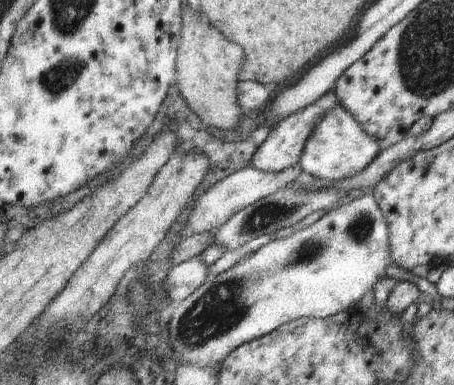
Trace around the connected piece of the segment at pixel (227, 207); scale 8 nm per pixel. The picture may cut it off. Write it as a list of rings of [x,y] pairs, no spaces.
[[[295,164],[292,168],[287,168],[282,172],[263,172],[255,166],[249,166],[231,174],[231,176],[221,180],[219,184],[215,184],[198,198],[195,210],[190,208],[186,219],[182,221],[184,223],[184,231],[182,232],[186,237],[211,232],[211,230],[217,232],[223,224],[233,219],[233,216],[239,214],[241,210],[245,210],[245,208],[256,204],[259,200],[263,200],[263,198],[267,198],[297,182],[297,178],[301,176],[301,171],[303,171],[301,164]]]

